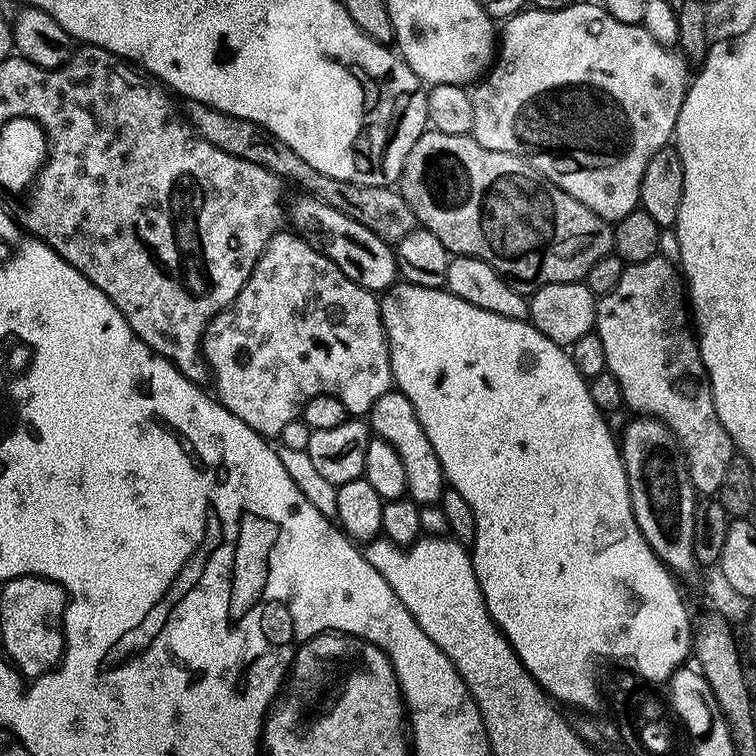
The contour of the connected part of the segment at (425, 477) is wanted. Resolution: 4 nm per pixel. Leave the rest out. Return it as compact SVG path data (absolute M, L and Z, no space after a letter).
M390 390L386 394L382 394L382 398L378 398L378 402L374 402L372 411L367 413L366 420L371 431L379 439L390 442L390 446L394 446L394 450L398 450L398 458L402 458L402 466L406 466L407 495L410 499L421 506L439 505L446 489L444 471L440 469L438 458L430 446L430 438L426 438L426 434L418 422L418 414L414 410L414 406L410 406L410 398L406 398L406 394L402 394L398 390Z

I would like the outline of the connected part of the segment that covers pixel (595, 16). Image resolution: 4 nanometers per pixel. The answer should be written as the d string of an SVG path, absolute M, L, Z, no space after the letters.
M574 2L569 8L553 12L532 6L523 12L517 12L515 16L507 17L505 24L508 25L504 28L504 36L502 32L498 40L498 55L483 79L470 92L474 106L474 126L471 135L476 137L479 144L486 146L486 150L498 150L522 158L554 186L566 190L566 194L578 198L578 202L594 210L594 214L598 214L603 220L617 222L638 208L642 174L646 174L650 158L665 151L667 144L664 143L667 140L669 143L673 139L678 122L678 110L682 110L684 95L688 93L690 69L675 47L658 42L658 38L647 32L643 24L618 22L618 18L611 16L607 8L596 4Z

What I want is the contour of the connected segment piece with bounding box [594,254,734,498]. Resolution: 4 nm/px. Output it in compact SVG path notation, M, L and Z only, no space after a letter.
M659 254L650 257L648 261L628 264L617 285L609 293L599 297L594 331L598 338L602 338L602 347L606 350L606 371L618 378L618 386L622 386L624 404L636 411L633 413L664 421L675 432L692 485L701 497L715 497L726 478L726 470L732 465L734 445L732 436L716 416L712 387L708 381L708 372L700 361L700 345L690 327L686 288L677 265L671 264Z

